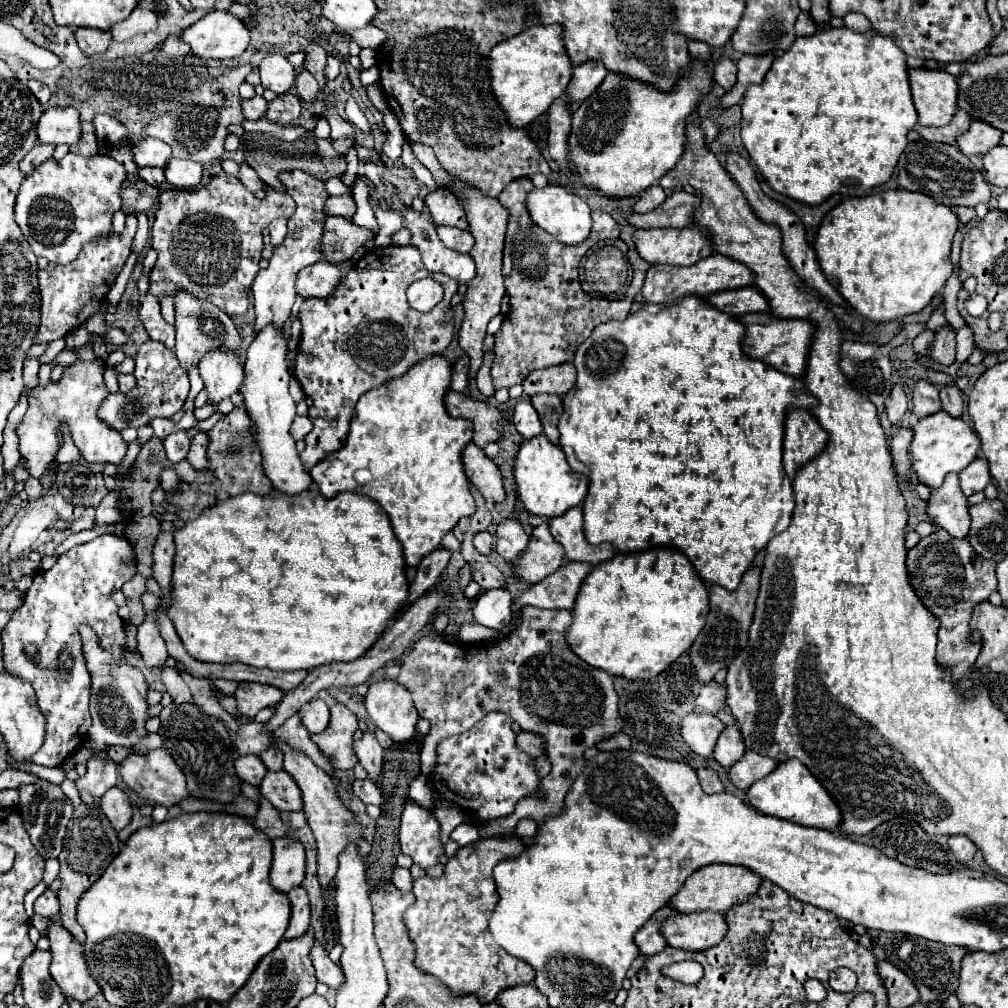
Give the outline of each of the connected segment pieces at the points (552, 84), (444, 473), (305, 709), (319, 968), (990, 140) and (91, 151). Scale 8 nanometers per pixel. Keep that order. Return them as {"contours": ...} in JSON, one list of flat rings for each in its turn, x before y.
{"contours":[[[535,24,521,34,497,44,489,54,489,76,493,82,493,96,505,110,507,122,513,128,525,128,541,116,557,98,563,96,573,66,567,58,561,26]],[[431,356,417,366,409,368,403,378,395,378,379,388,365,392,351,418,345,446,329,454,323,462,315,464,311,476,325,498,333,498,339,492,359,492,375,502,389,514,393,532,403,544,405,568,419,566,421,558,441,546,441,540,455,524,475,512,475,500,469,492,469,480,463,472,461,450,471,442,473,426,469,420,451,418,445,410,443,398,451,382,451,364,443,356]],[[315,698,313,702,307,702,305,706,301,706,299,716,301,716,303,726,311,734,317,734,317,732,323,732,329,724,329,706,323,700]],[[315,940,313,944,313,950,311,950,311,960,313,960,313,966,315,966,315,976,319,982,327,984,329,988,337,990,341,984,343,984,343,972,337,964,331,962,331,958,327,956,327,950,321,946,319,940]],[[971,122,969,130,957,138,957,148,971,158,971,162,983,170,983,154,989,152,993,146,997,146,1001,140,1001,130,987,126,985,122]],[[89,122,81,124,81,142,77,142,77,146,69,146,69,152,79,154,83,158,91,158,97,154,97,138,95,138,93,124]]]}

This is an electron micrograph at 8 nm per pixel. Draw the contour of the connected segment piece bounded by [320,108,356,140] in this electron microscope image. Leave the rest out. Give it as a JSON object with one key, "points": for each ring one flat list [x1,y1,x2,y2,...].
{"points":[[326,109,320,113,329,122,331,127,330,139,336,140,340,137,352,137,355,139,356,131,350,122,346,122,334,109]]}

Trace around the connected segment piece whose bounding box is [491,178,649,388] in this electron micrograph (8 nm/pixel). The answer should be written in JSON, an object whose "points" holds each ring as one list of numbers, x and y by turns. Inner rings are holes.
{"points":[[519,178,513,180,497,196,497,200,509,210,509,224,503,250,503,278,507,294,511,298,511,310,505,314,505,320,495,334,495,362,491,368,495,388,511,388,515,384,521,384,533,370,573,360,575,348,591,334,595,326,607,320,627,318,633,298,641,290,645,274,649,270,649,264,639,258,633,246,629,246,627,256,633,266,633,280,625,296,617,300,601,300,583,292,577,276,581,258,597,242,621,238,621,226,607,212,595,210,591,212,593,230,589,238,581,242,581,246,565,246,533,224,525,208,525,198,533,188,535,186,527,178],[529,292,533,294,529,296]]}

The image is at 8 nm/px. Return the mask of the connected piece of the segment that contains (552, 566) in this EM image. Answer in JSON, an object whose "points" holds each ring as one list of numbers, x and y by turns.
{"points":[[541,524,533,528,529,546,523,550,523,554,511,562,511,572,519,582,537,584,545,576,553,574,561,564,565,564,561,544,553,540,547,524]]}

